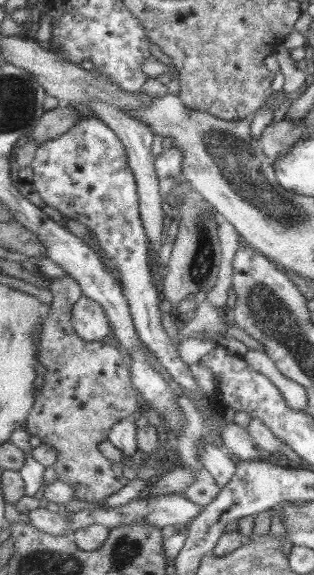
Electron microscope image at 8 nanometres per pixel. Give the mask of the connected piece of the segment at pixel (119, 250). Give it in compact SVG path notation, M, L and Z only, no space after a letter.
M80 115L80 122L68 131L68 134L39 145L31 168L34 173L32 185L45 205L58 210L62 216L86 225L97 238L106 257L112 259L120 275L124 295L129 299L140 339L155 353L172 382L178 384L183 389L183 395L192 402L202 418L203 432L207 434L210 431L218 431L222 440L221 448L228 454L236 455L239 461L259 461L266 458L255 447L246 431L234 422L226 422L223 413L222 418L209 418L209 411L218 408L217 405L196 385L187 364L178 357L177 346L162 331L160 283L153 270L150 240L140 215L138 182L128 164L128 152L122 140L96 115Z

